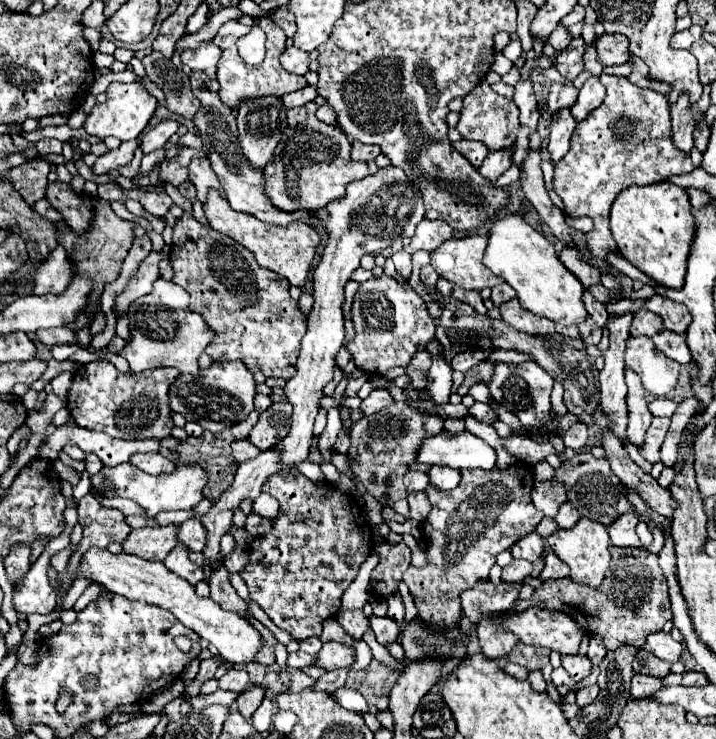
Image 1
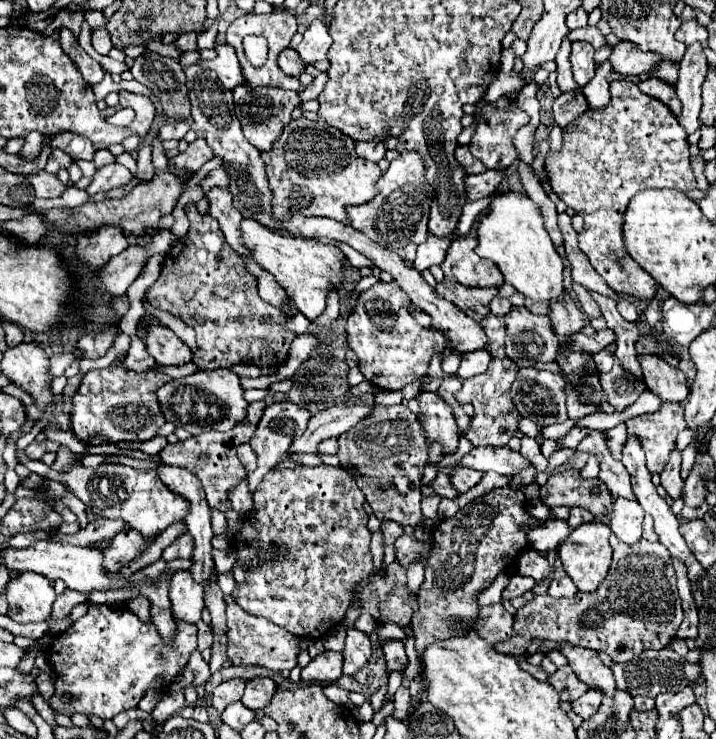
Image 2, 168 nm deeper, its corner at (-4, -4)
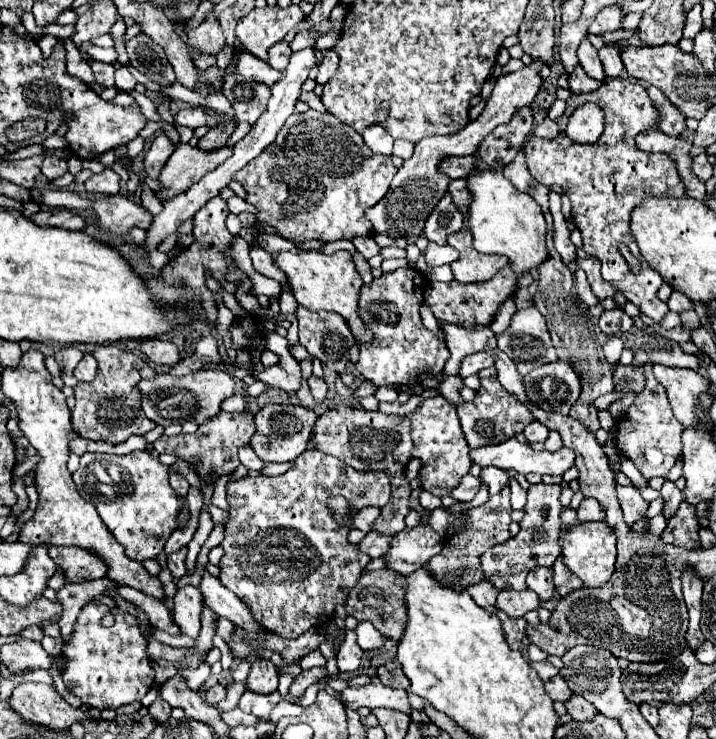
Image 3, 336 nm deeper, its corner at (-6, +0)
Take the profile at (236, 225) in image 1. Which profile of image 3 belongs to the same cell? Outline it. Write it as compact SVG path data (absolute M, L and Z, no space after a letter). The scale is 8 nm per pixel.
M304 251L300 255L296 253L276 253L276 267L280 267L290 285L292 285L292 293L298 301L298 305L306 307L308 311L332 311L338 313L340 317L344 317L344 321L348 323L354 339L360 345L368 345L374 339L374 333L362 323L360 315L358 315L358 297L360 297L360 287L362 277L358 275L358 271L354 269L354 261L352 255L348 251L336 251L332 255L324 255L320 251Z

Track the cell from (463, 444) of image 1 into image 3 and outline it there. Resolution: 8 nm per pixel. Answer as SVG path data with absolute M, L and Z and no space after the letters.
M518 439L504 441L504 445L486 445L480 449L472 449L472 461L480 467L494 465L498 469L516 469L522 475L538 473L538 475L564 475L572 465L576 453L572 449L562 447L554 453L550 451L534 451L530 445L522 445Z

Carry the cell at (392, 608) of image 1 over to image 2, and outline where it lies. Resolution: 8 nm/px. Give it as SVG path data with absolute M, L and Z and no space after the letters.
M386 623L384 627L378 627L378 635L380 639L404 639L406 637L404 631L394 623Z

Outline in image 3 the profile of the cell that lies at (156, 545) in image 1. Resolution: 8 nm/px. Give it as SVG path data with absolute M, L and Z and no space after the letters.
M48 547L48 555L68 583L84 583L104 577L104 563L98 557L92 557L92 553L84 553L84 549Z

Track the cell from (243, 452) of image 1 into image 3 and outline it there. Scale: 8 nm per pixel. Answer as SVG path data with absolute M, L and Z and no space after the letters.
M246 445L246 447L240 449L240 463L246 465L248 469L256 469L256 471L260 471L264 467L264 461L252 451L250 445Z

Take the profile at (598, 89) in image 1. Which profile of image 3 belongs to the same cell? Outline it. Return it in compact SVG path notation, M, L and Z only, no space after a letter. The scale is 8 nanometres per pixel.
M606 45L606 47L598 49L598 55L600 55L600 61L604 65L606 77L618 77L620 71L624 69L622 59L620 59L620 51L616 47L612 47L612 45Z

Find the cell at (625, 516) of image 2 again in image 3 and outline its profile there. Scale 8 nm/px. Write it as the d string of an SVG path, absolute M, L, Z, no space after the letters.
M616 487L616 495L618 495L618 501L620 501L620 507L622 507L622 513L624 513L624 521L628 525L636 523L648 509L648 501L640 495L640 491L636 487Z

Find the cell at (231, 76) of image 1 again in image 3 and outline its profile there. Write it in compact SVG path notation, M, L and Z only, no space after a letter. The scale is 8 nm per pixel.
M278 5L252 9L244 19L238 21L236 37L248 53L266 61L270 45L282 41L286 33L302 19L304 13L298 5L290 5L286 9Z

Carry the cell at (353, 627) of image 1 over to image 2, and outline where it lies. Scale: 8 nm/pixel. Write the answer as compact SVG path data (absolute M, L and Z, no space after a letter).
M348 629L346 649L344 649L344 673L354 675L362 669L362 665L370 659L370 639L366 633L358 629Z

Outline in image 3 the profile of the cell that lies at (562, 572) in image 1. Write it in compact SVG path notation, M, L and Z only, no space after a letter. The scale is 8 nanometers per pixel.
M558 559L552 567L552 579L554 579L554 585L556 585L556 591L566 597L568 593L576 591L578 587L582 587L582 581L578 577L574 577L570 573L570 569L562 563L562 559Z

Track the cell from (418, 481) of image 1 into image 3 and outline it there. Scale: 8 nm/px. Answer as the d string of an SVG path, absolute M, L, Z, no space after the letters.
M468 475L460 483L460 489L456 489L456 493L450 493L450 495L458 501L472 501L474 495L478 493L478 489L480 489L480 479L474 477L474 475Z

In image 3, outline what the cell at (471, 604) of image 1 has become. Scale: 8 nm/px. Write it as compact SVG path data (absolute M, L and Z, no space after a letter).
M496 609L496 615L502 621L502 629L506 633L506 641L512 649L520 649L522 647L522 639L526 637L526 619L512 619L512 617L504 617L504 613L500 613Z

